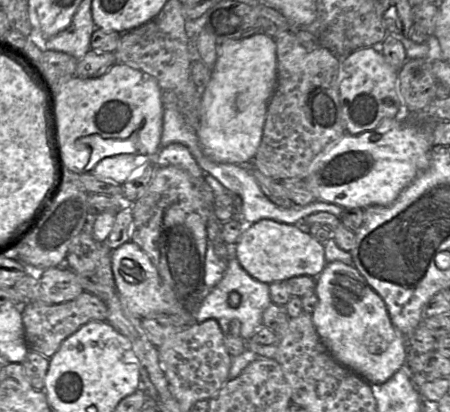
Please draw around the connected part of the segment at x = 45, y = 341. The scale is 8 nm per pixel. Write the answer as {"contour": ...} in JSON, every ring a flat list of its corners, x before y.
{"contour":[[84,291,74,300,60,304,47,305,39,301,32,302,24,306,21,317,30,352,50,359,62,343,83,325,91,321,107,321,107,307,101,299]]}

